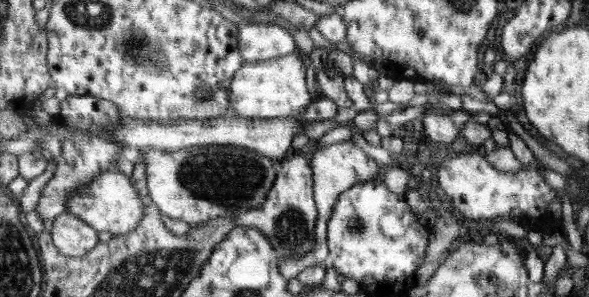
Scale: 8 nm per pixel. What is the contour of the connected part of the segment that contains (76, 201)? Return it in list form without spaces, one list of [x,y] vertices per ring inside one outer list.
[[[104,170],[104,173],[98,174],[86,188],[80,188],[80,192],[68,198],[67,212],[80,217],[98,231],[109,231],[113,236],[119,236],[140,226],[146,213],[149,213],[149,207],[144,207],[129,177],[117,171]]]

